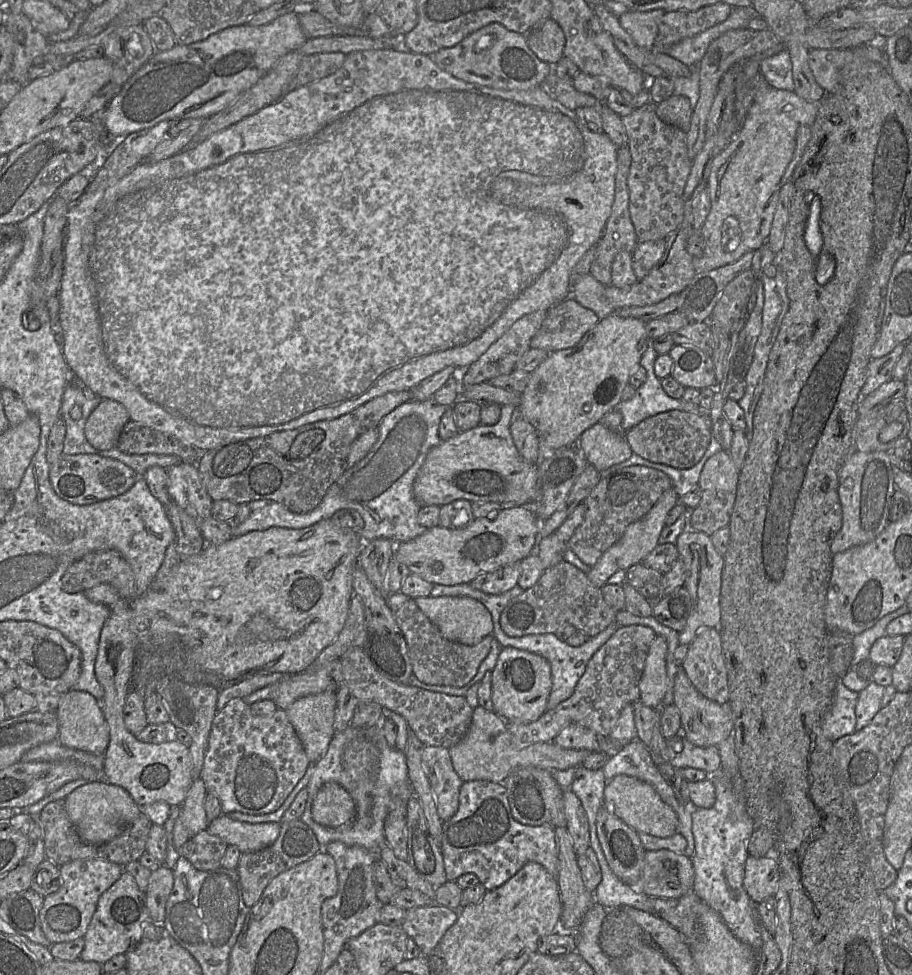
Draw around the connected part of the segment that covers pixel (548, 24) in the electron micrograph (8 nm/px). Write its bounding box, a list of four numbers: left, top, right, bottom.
[525,18,565,66]

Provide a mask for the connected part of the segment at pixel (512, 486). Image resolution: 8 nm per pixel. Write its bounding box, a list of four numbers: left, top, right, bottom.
[413,405,541,507]

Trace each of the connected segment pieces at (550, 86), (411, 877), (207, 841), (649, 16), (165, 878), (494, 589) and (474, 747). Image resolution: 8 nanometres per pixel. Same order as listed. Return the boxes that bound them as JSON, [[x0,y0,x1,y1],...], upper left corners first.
[[539,71,602,114],[378,844,436,899],[178,830,227,871],[618,9,665,49],[145,865,173,925],[469,562,521,594],[448,706,591,783]]

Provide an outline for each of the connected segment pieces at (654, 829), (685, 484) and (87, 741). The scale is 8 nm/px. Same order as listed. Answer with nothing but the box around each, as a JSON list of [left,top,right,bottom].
[[603,775,678,838],[600,437,722,498],[56,689,110,754]]

